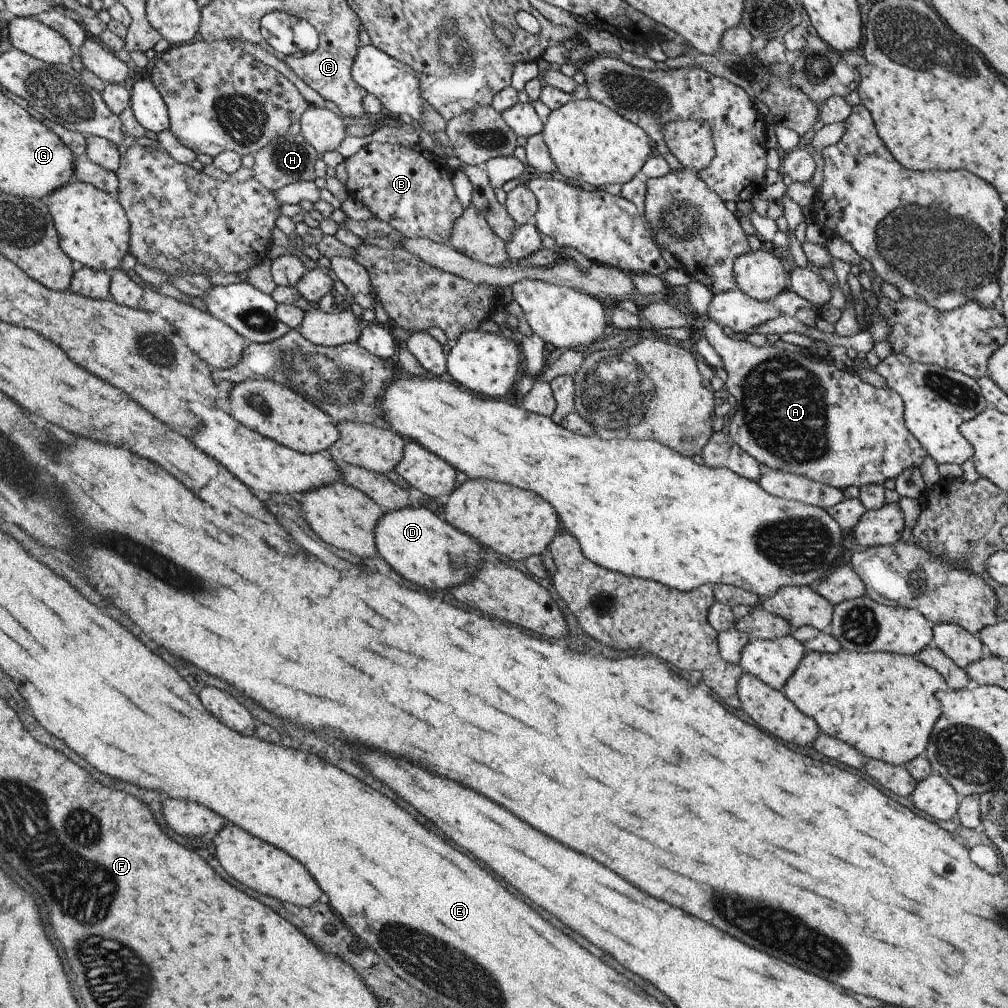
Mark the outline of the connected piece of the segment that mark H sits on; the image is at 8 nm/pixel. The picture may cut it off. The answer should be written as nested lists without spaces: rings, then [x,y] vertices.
[[[286,133],[254,154],[255,165],[252,171],[267,189],[275,191],[292,182],[314,181],[317,177],[315,162],[318,158],[321,158],[318,151],[312,148],[312,145],[308,144],[300,133],[297,135]]]

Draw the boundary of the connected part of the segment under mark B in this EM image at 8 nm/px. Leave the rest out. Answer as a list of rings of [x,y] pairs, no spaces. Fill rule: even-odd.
[[[373,141],[364,145],[353,156],[345,159],[344,164],[348,173],[348,180],[345,185],[349,196],[356,198],[366,208],[369,208],[374,218],[388,222],[406,239],[422,237],[437,243],[446,244],[448,242],[453,226],[463,213],[463,209],[452,185],[454,170],[448,165],[446,159],[419,145],[406,147],[399,144]]]

